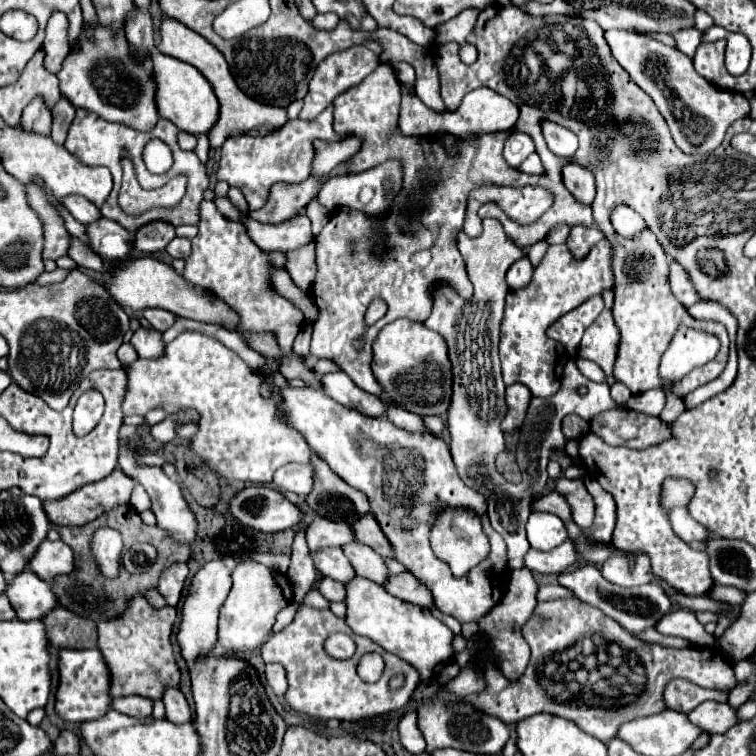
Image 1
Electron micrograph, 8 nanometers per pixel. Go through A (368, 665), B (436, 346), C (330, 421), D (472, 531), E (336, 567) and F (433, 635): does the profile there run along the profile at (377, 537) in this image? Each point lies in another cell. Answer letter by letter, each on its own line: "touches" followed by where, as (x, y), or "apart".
A: apart
B: apart
C: touches (384, 533)
D: apart
E: apart
F: apart

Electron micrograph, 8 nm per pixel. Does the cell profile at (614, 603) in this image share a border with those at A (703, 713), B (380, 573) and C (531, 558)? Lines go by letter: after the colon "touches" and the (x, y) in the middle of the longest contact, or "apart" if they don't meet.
A: apart
B: apart
C: touches (569, 570)

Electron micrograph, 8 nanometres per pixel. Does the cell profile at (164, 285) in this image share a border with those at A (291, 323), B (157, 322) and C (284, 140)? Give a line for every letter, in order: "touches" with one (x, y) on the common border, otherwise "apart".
A: touches (216, 295)
B: touches (159, 308)
C: apart

